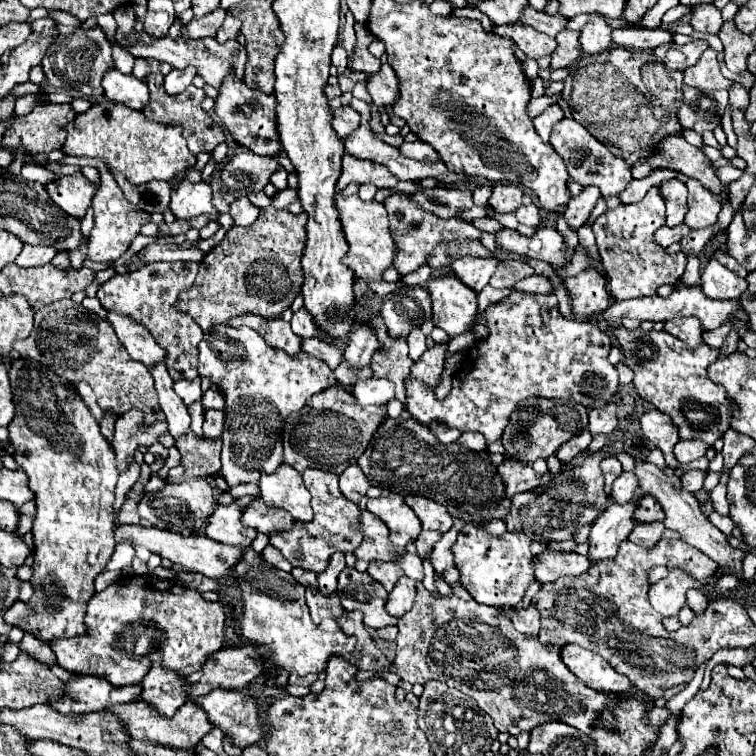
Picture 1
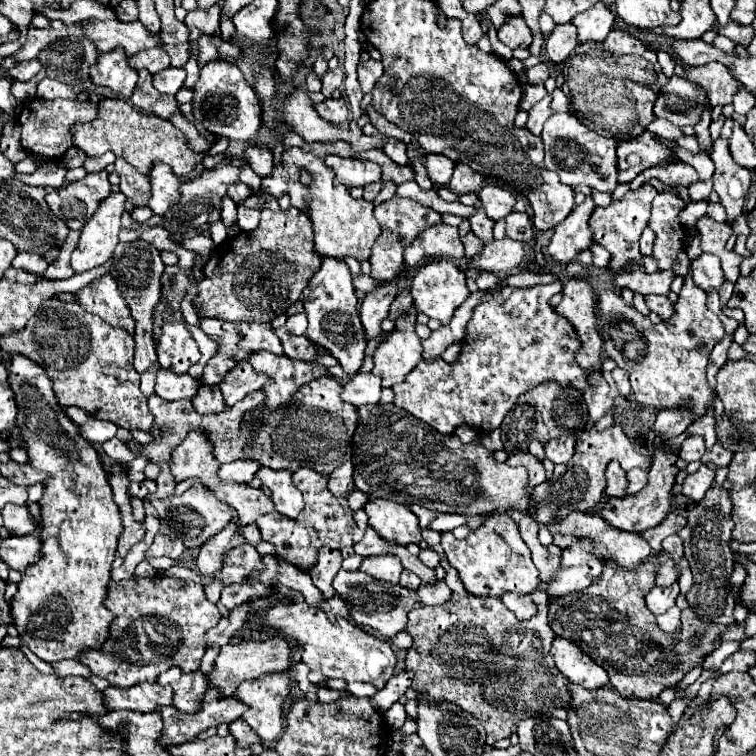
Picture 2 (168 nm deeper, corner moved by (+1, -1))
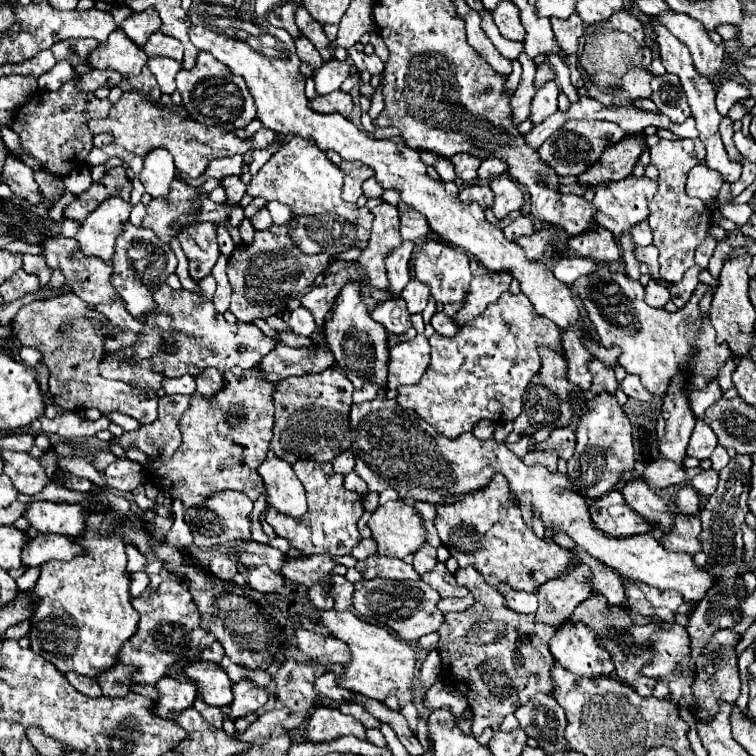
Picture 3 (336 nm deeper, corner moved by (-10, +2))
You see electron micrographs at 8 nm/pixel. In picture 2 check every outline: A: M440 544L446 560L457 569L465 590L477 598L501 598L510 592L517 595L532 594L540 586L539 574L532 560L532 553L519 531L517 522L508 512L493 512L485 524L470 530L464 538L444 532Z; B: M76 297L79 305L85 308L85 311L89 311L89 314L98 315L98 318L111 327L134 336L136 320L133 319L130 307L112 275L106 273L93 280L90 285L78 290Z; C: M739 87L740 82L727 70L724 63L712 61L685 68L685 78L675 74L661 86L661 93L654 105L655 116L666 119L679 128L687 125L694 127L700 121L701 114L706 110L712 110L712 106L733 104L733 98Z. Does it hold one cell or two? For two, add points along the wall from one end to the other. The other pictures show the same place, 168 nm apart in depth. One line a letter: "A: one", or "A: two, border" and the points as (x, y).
A: one
B: one
C: two, border (685, 78), (699, 84), (707, 92), (708, 99), (712, 105)

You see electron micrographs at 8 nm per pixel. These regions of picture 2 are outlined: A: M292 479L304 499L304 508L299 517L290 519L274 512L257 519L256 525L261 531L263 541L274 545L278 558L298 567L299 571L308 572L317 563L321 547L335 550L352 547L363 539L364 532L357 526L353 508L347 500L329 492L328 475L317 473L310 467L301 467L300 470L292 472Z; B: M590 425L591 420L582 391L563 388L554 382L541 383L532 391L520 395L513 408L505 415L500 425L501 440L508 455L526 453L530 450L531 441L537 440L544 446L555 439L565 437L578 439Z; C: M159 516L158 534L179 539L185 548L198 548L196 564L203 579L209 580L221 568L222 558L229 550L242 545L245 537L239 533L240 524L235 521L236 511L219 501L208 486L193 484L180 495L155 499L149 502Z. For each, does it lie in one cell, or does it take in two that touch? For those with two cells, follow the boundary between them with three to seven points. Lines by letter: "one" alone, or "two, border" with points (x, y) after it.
A: one
B: one
C: two, border (234, 520), (232, 519), (227, 522), (197, 547)

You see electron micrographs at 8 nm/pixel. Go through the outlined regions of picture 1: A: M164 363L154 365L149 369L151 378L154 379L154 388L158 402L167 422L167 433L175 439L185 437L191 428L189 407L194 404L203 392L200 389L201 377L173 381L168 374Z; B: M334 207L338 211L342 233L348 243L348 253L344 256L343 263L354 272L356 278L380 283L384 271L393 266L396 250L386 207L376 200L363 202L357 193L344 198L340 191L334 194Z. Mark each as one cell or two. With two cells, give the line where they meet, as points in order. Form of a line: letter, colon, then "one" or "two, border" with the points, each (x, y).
A: two, border (173, 381), (173, 391), (187, 406)
B: one

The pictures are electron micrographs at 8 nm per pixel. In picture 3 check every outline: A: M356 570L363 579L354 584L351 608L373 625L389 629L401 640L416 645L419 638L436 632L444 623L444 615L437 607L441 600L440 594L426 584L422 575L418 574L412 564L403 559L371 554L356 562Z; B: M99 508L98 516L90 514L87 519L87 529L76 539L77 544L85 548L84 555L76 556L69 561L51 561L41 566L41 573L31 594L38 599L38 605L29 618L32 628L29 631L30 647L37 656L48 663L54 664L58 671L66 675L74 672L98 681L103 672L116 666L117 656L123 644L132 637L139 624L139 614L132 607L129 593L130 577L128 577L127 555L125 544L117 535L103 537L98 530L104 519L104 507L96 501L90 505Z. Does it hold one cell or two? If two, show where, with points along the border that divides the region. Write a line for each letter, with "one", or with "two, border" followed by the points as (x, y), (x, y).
A: two, border (422, 578), (416, 580), (397, 580), (384, 577), (363, 579)
B: one

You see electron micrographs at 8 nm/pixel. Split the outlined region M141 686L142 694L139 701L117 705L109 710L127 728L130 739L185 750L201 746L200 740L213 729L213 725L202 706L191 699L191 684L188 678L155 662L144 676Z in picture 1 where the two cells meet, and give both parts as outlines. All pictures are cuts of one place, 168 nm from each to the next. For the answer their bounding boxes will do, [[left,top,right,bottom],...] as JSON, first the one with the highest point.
[[140,662,191,717],[109,699,213,749]]

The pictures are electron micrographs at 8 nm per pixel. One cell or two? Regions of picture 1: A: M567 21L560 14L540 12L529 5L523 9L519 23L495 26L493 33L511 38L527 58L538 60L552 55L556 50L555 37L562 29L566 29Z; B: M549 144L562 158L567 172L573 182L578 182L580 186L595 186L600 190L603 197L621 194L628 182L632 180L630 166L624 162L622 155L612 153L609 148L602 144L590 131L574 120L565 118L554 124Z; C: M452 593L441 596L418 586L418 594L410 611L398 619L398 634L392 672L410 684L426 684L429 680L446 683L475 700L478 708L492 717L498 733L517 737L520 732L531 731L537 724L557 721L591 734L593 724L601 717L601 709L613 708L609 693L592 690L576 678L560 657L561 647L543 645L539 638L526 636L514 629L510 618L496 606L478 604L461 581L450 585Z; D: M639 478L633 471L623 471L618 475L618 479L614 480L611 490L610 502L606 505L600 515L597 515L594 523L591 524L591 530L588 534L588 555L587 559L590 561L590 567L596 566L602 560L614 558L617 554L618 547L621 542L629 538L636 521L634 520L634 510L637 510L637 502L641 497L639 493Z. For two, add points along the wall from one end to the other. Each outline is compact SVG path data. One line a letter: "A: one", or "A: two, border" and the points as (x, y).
A: two, border (520, 22), (531, 25), (554, 38)
B: one
C: one
D: two, border (638, 492), (630, 501), (624, 503), (610, 502)

